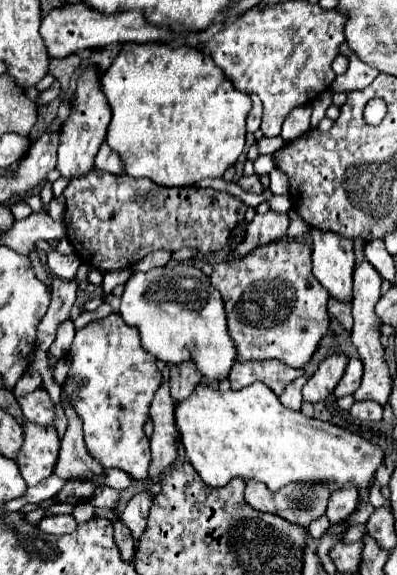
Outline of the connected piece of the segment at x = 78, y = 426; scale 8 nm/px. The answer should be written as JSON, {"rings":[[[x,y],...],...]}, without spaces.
{"rings":[[[63,397],[61,399],[63,409],[69,419],[69,427],[65,437],[61,439],[61,451],[55,463],[53,473],[59,475],[77,475],[77,477],[63,477],[65,481],[73,479],[91,479],[93,475],[101,475],[103,469],[101,465],[87,453],[83,445],[83,423],[79,417],[75,417],[75,409],[71,409],[71,403]]]}

